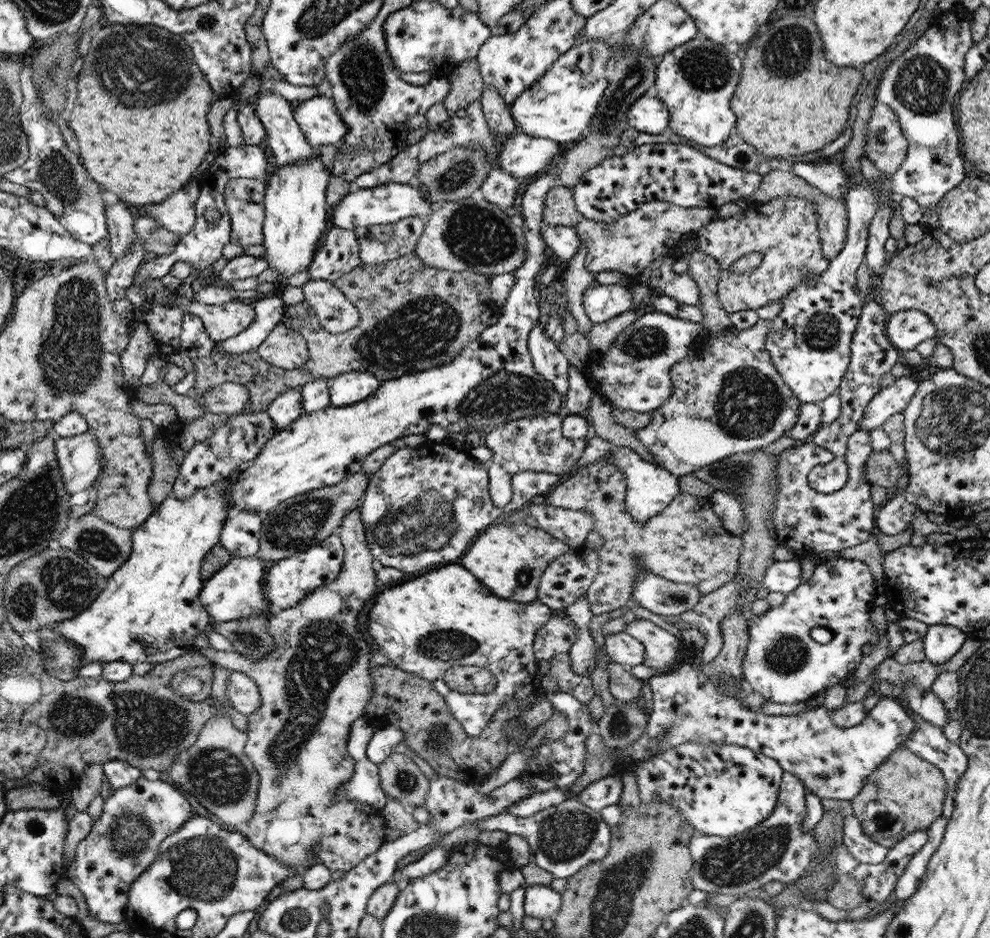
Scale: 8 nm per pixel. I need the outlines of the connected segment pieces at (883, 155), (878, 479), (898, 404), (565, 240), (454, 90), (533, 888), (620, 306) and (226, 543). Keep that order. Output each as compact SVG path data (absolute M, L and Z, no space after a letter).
M875 103L868 122L864 155L892 176L906 158L908 141L890 105Z
M872 450L870 458L864 464L864 473L872 485L888 489L897 485L901 475L901 467L888 450L884 450L884 452Z
M912 372L897 378L893 386L882 388L881 392L870 400L864 418L858 422L858 429L871 431L881 427L896 412L902 413L914 398L920 384L920 378L914 378Z
M544 224L541 236L548 252L565 261L567 265L583 246L575 227L566 227L562 224Z
M476 58L458 63L458 68L448 81L450 81L450 92L445 96L443 105L450 117L454 117L455 112L461 108L466 109L472 101L478 100L486 85Z
M531 885L525 892L524 912L528 916L555 920L562 906L561 894L554 891L549 885Z
M591 285L582 298L585 314L593 325L634 310L632 294L624 285Z
M242 509L231 513L225 523L224 531L221 533L220 544L232 553L232 556L258 555L261 546L261 535L264 531L264 516L258 515L258 511Z

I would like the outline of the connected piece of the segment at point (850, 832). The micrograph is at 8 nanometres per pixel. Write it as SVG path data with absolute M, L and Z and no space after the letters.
M851 811L844 818L844 834L842 834L842 837L844 837L843 844L846 846L848 853L858 863L881 864L889 852L889 847L874 842L864 832L860 820Z

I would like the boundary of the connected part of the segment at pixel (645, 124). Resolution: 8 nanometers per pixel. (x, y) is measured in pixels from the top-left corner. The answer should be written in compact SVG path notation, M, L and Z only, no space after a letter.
M652 92L644 94L630 105L627 122L631 128L646 134L662 134L669 128L670 112Z

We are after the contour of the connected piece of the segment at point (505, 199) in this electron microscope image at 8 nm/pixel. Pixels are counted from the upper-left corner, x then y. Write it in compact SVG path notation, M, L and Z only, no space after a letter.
M494 165L494 167L489 167L488 176L481 184L481 191L486 201L490 201L502 209L507 209L517 205L520 184L522 184L522 180L512 177L508 171Z

